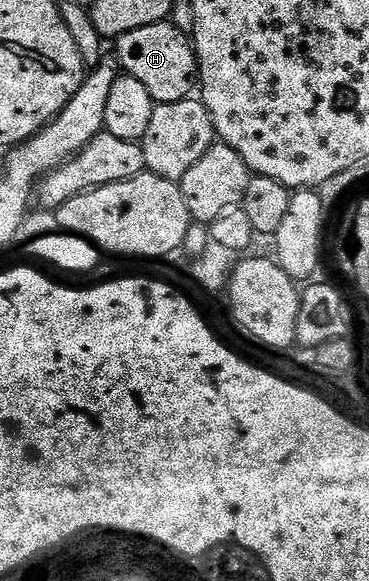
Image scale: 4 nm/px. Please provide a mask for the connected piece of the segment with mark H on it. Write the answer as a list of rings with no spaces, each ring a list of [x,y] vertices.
[[[163,22],[152,26],[140,26],[140,30],[128,30],[128,34],[117,37],[118,53],[116,59],[121,71],[125,75],[136,78],[152,94],[155,104],[167,104],[168,102],[180,102],[195,91],[196,77],[198,74],[198,57],[194,55],[194,46],[191,37],[181,28],[175,28],[173,23]]]

